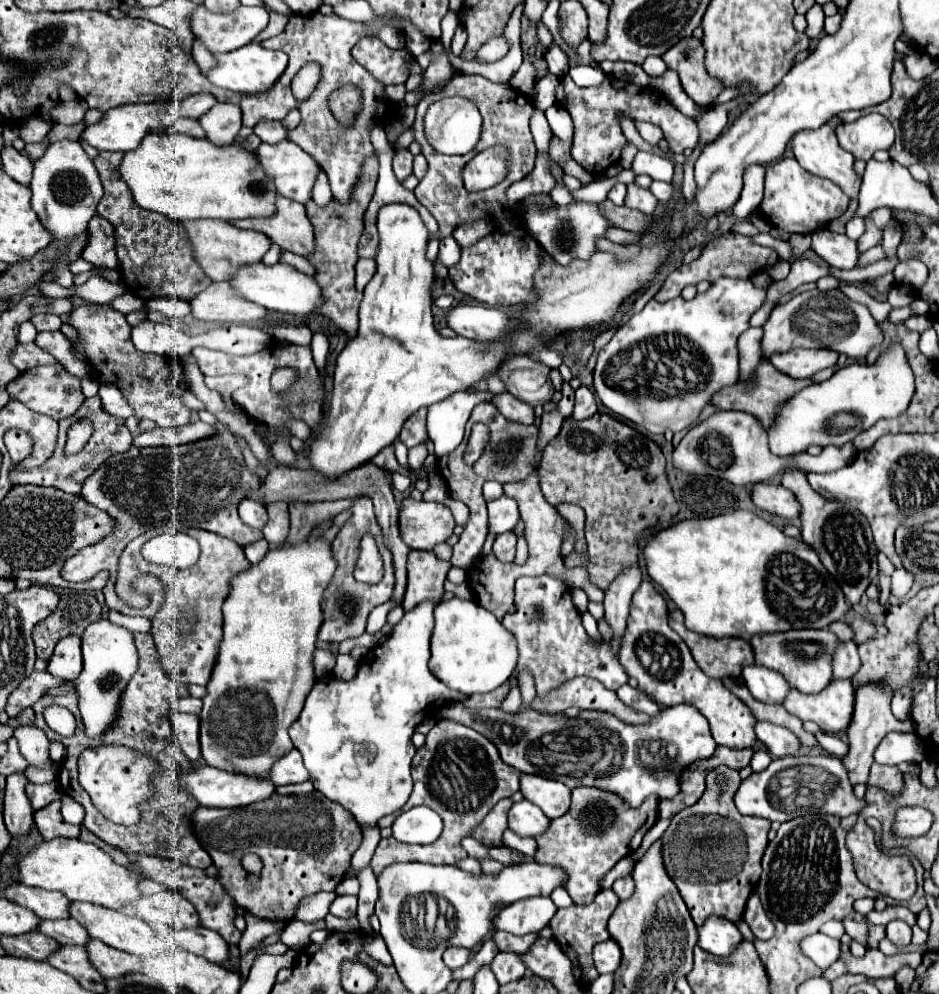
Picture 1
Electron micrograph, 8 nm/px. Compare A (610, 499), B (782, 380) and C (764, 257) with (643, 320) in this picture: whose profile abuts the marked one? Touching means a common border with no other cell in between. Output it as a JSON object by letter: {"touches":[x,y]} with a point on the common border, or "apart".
{"A":{"touches":[615,416]},"B":{"touches":[722,388]},"C":{"touches":[731,277]}}

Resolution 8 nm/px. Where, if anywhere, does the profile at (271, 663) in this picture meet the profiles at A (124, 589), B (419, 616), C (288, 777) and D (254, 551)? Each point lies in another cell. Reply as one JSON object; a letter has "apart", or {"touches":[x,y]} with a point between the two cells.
{"A":{"touches":[223,622]},"B":{"touches":[298,715]},"C":{"touches":[276,760]},"D":{"touches":[263,558]}}

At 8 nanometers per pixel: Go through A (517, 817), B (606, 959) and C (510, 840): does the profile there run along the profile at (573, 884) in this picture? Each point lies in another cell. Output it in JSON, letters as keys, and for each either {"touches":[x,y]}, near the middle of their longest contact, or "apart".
{"A":{"touches":[544,831]},"B":"apart","C":{"touches":[537,848]}}

